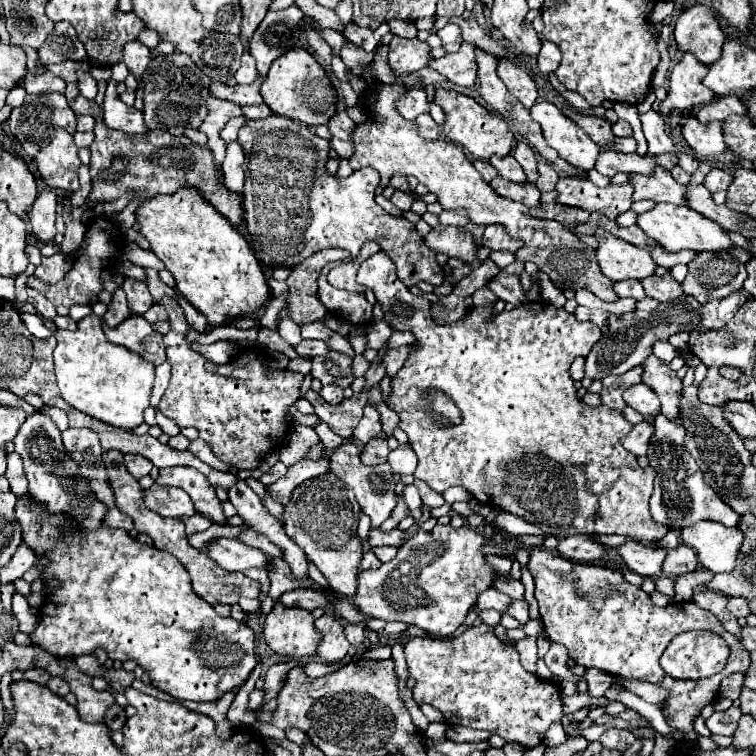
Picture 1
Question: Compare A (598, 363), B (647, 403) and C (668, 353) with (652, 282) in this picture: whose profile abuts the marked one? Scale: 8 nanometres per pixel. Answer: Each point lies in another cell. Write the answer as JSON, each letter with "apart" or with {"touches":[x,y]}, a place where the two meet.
{"A":{"touches":[671,299]},"B":"apart","C":"apart"}

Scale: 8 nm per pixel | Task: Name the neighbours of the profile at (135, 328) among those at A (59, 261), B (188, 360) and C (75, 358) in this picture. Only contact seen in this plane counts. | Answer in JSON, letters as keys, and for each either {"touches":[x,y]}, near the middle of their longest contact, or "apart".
{"A":"apart","B":{"touches":[164,348]},"C":{"touches":[124,346]}}

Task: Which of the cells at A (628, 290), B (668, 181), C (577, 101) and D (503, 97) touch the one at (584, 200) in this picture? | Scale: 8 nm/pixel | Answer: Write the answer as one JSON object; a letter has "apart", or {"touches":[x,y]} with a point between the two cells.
{"A":"apart","B":{"touches":[633,191]},"C":"apart","D":{"touches":[575,176]}}

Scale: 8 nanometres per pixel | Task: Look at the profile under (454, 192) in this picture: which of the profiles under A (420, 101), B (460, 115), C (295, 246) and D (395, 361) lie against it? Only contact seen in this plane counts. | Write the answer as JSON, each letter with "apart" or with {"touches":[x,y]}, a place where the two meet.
{"A":{"touches":[399,112]},"B":{"touches":[458,145]},"C":{"touches":[375,170]},"D":"apart"}

